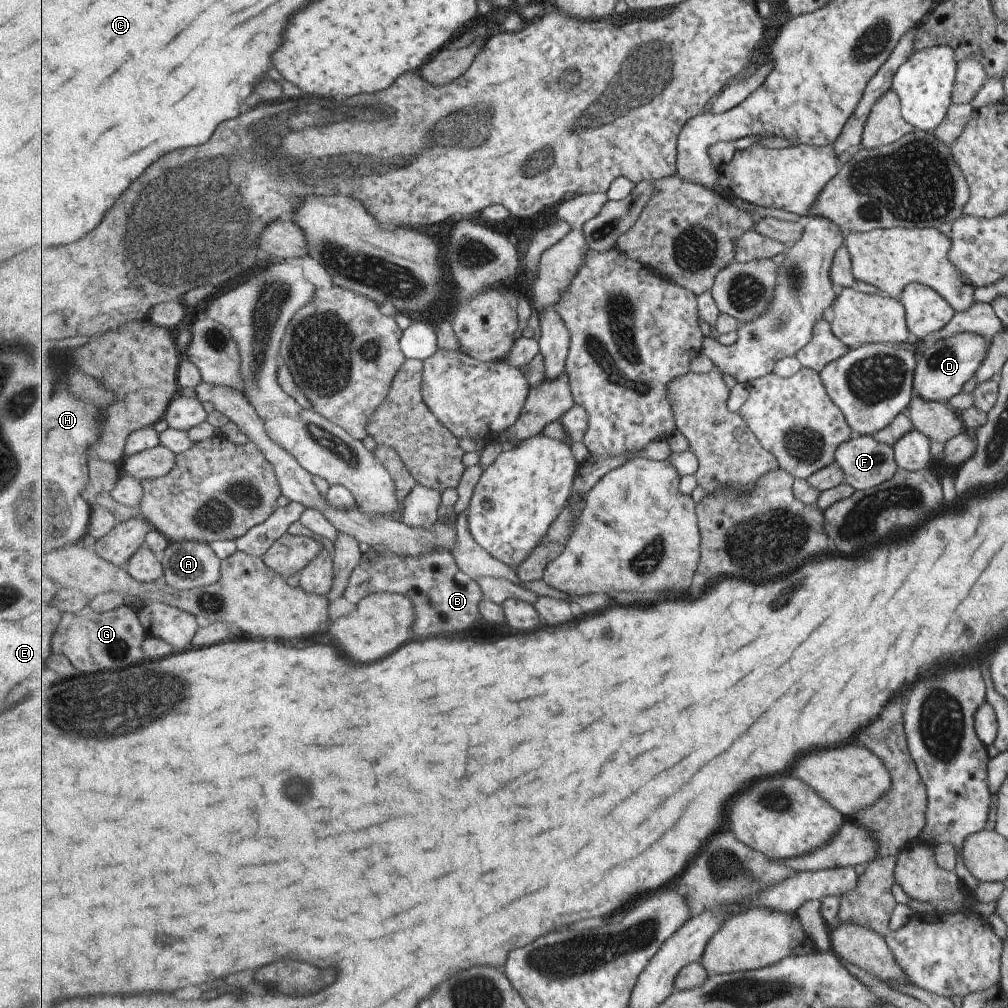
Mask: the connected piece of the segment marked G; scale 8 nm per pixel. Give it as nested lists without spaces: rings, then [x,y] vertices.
[[[127,604],[108,613],[100,613],[91,606],[76,612],[66,611],[52,630],[55,654],[69,658],[81,674],[100,674],[143,663],[146,655],[142,646],[147,634],[138,613]]]

